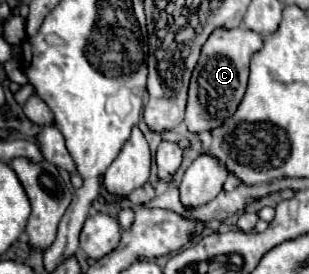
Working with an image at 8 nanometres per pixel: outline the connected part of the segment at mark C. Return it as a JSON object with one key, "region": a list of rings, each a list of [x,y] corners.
{"region":[[[245,27],[231,31],[219,29],[215,31],[215,35],[207,39],[189,87],[189,101],[185,113],[185,127],[189,133],[213,131],[215,127],[221,127],[223,121],[237,111],[247,89],[249,59],[253,53],[261,51],[261,47],[263,47],[261,35],[255,35]]]}

